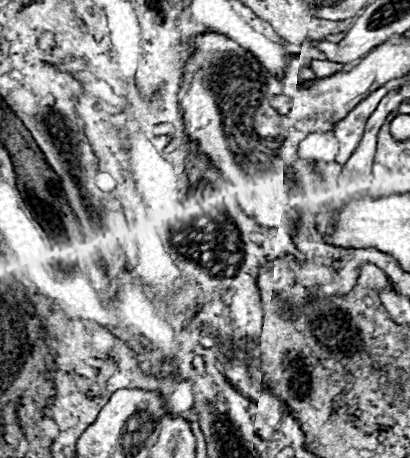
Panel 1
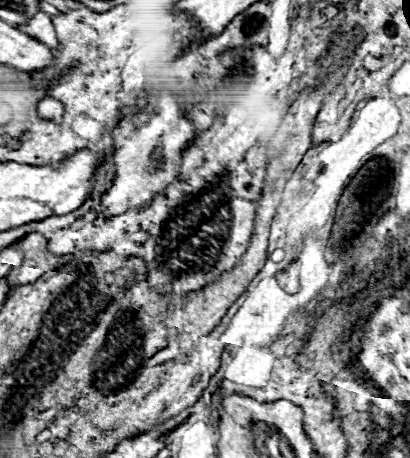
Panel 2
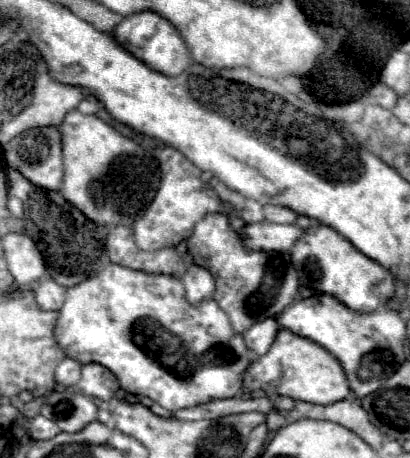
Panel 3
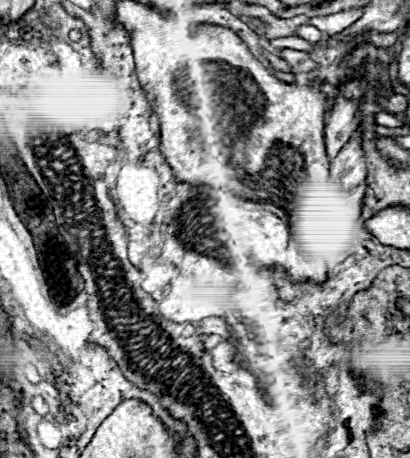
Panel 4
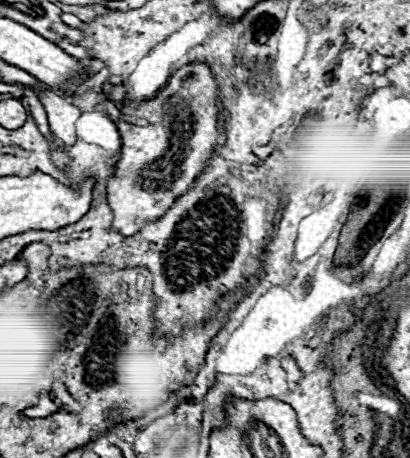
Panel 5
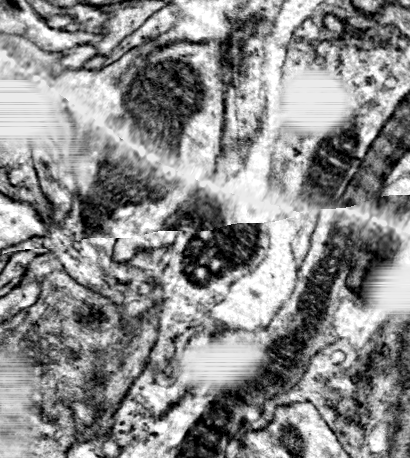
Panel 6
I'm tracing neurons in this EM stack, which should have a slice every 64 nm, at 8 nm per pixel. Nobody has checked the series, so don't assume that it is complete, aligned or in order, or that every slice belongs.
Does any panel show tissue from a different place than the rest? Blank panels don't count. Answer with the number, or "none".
3

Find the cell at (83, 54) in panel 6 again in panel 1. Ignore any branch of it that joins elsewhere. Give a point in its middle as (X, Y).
(325, 69)

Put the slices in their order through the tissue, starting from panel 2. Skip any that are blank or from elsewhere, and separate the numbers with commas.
2, 5, 1, 6, 4

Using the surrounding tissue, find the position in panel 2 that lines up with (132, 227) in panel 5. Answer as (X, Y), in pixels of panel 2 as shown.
(120, 224)

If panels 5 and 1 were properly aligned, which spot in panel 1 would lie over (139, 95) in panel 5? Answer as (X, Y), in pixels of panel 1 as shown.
(279, 79)

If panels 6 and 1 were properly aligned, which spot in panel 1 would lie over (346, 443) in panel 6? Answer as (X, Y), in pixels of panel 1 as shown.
(80, 431)

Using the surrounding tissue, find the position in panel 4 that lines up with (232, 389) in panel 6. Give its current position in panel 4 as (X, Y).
(197, 384)

